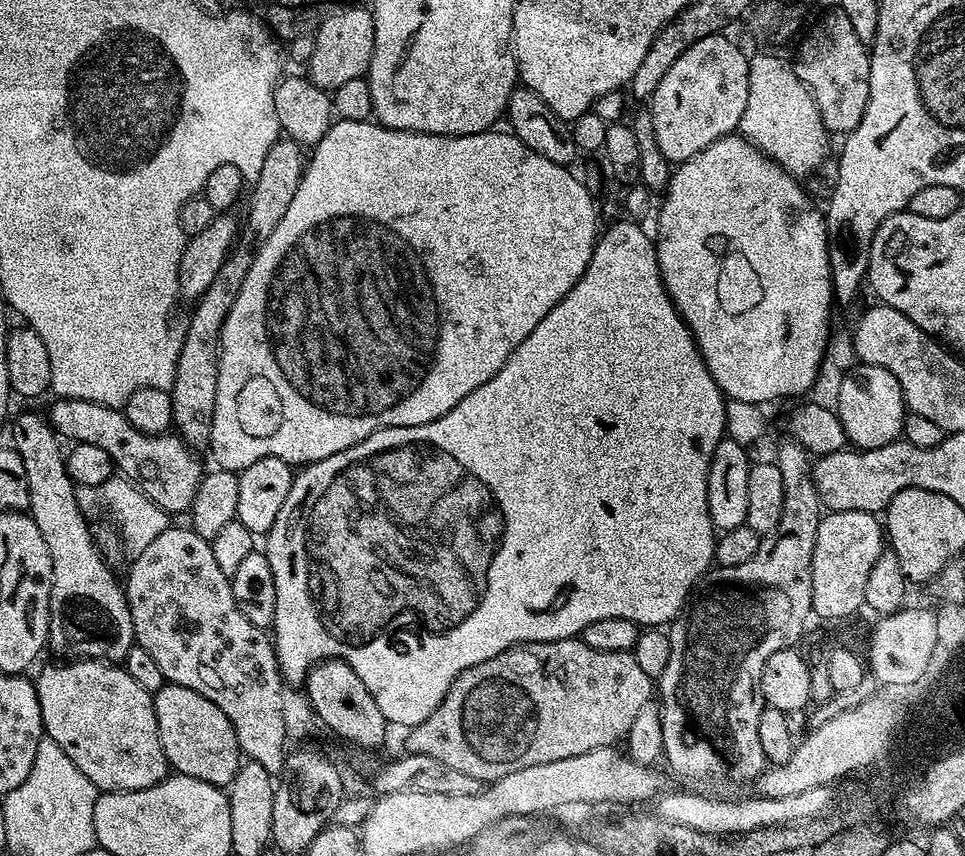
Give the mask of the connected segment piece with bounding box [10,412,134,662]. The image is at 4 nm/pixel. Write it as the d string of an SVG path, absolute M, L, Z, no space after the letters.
M20 412L12 420L11 447L22 458L26 466L26 486L30 490L27 511L34 518L42 538L46 538L46 550L52 559L52 589L48 607L48 644L58 651L65 652L68 658L103 658L108 662L123 662L126 654L134 646L132 619L128 609L128 599L124 597L121 581L116 581L100 554L96 542L84 521L86 512L80 508L76 497L77 485L73 483L65 465L65 453L60 453L61 437L43 415L36 412Z

